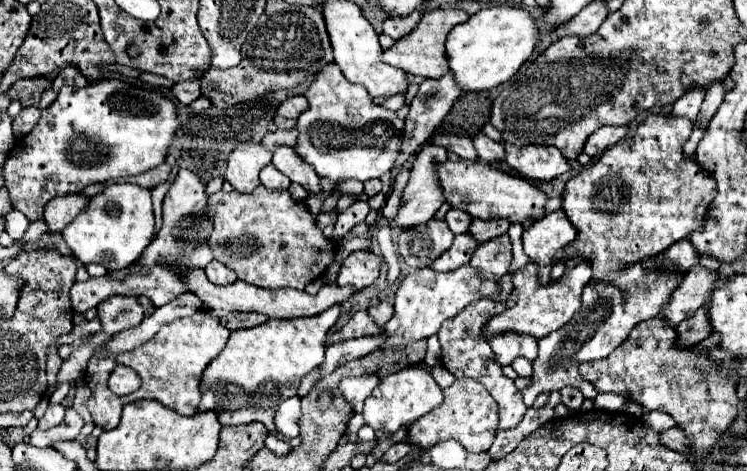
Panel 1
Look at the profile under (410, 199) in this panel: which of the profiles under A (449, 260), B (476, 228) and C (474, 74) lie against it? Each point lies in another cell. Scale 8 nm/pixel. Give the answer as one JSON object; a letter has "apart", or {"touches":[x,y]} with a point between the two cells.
{"A":"apart","B":"apart","C":"apart"}

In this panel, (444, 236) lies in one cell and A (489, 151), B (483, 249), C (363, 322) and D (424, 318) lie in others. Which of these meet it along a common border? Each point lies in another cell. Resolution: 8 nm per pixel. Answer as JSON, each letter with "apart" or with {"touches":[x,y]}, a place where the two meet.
{"A":"apart","B":"apart","C":"apart","D":{"touches":[420,268]}}

